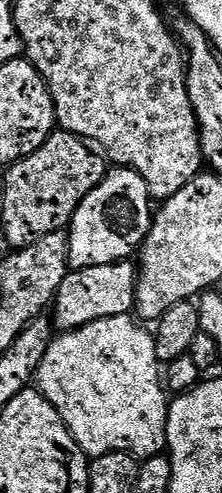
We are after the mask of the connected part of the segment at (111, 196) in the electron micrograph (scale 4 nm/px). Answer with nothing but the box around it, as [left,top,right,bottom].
[67,169,153,270]

